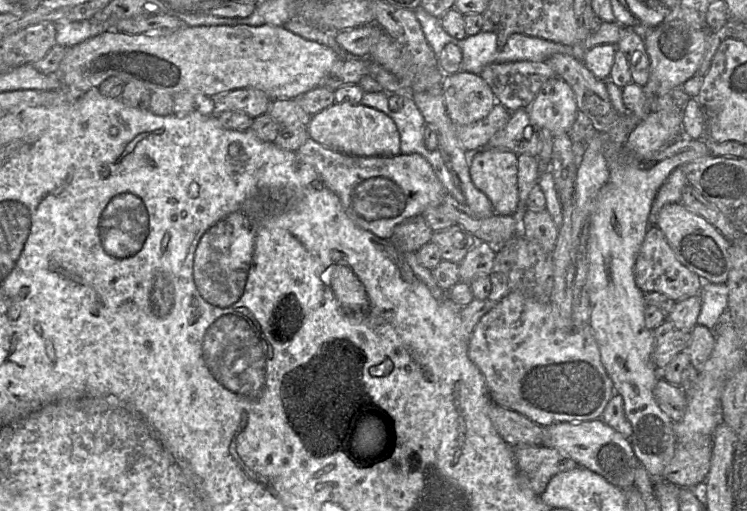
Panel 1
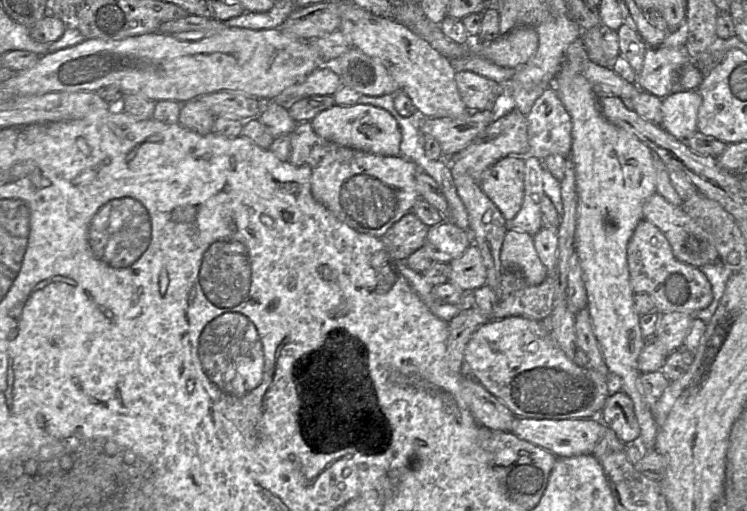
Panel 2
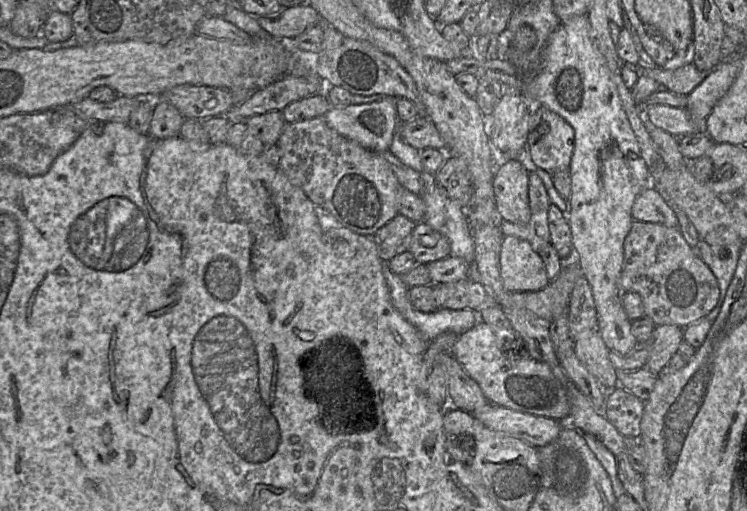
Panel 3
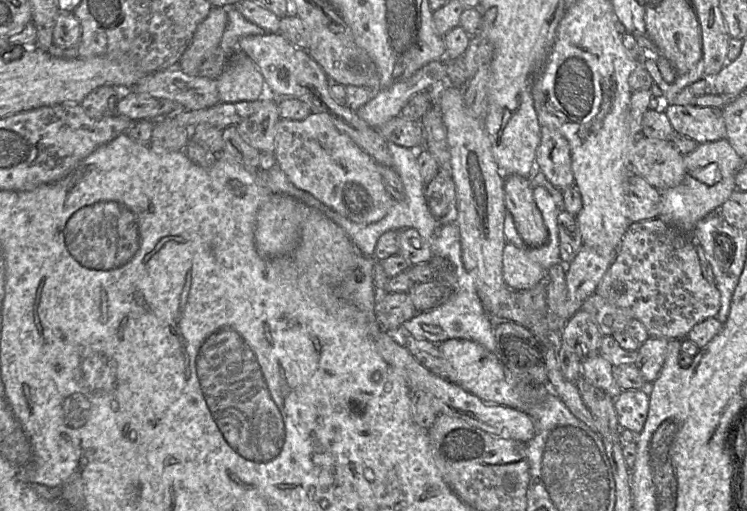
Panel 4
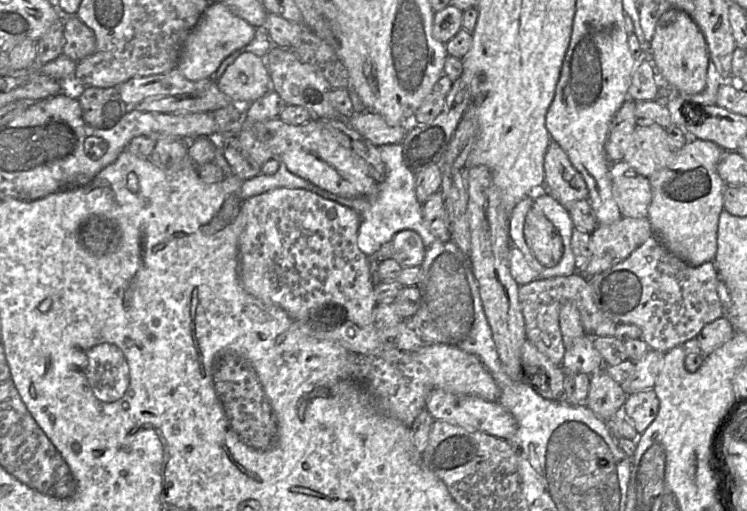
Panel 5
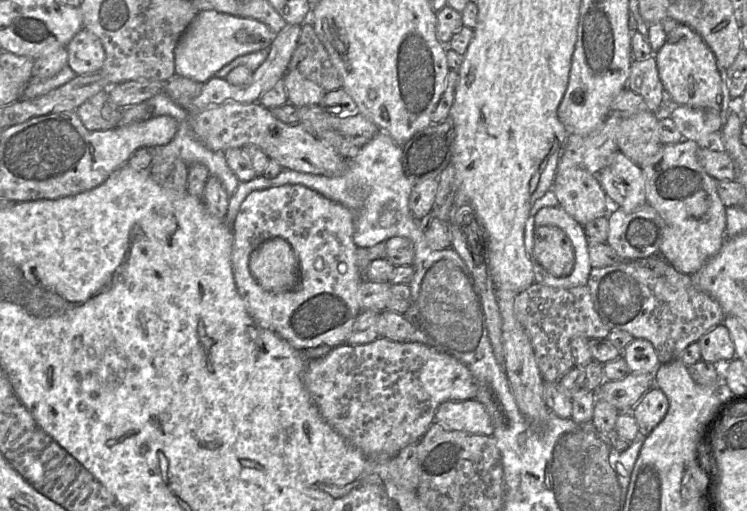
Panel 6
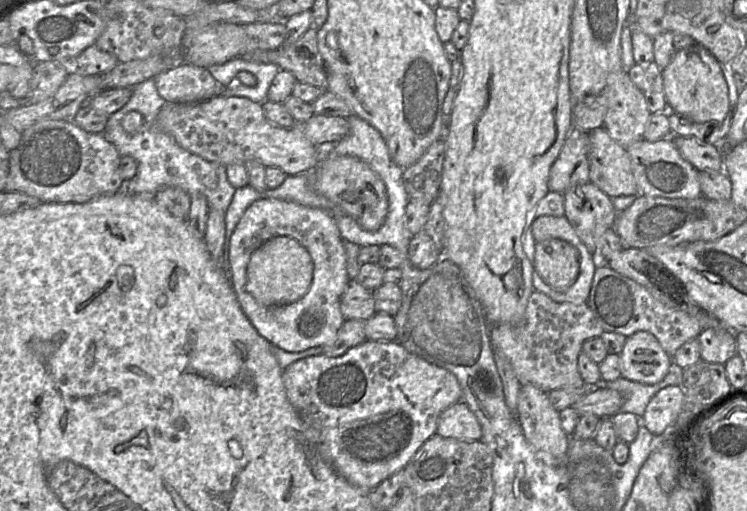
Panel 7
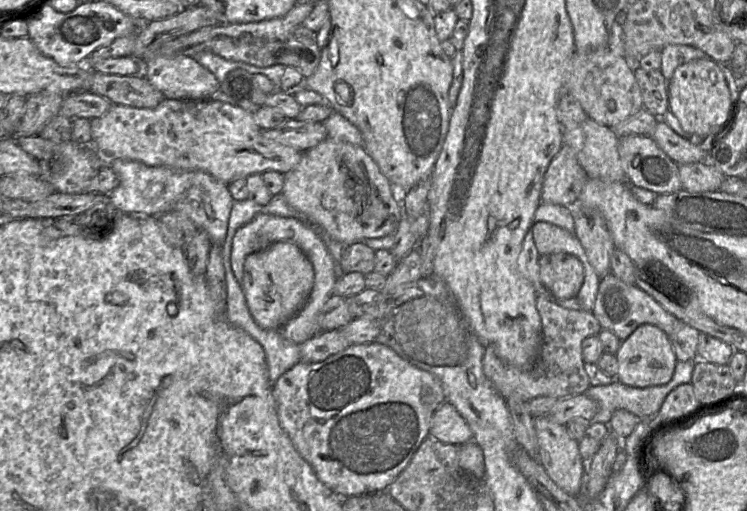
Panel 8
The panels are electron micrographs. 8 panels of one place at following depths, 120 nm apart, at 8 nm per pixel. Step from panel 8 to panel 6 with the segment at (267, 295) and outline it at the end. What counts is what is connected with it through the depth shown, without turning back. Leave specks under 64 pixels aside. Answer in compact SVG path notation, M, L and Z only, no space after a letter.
M282 238L269 239L256 248L250 256L249 269L268 292L291 291L299 285L298 259L289 242Z

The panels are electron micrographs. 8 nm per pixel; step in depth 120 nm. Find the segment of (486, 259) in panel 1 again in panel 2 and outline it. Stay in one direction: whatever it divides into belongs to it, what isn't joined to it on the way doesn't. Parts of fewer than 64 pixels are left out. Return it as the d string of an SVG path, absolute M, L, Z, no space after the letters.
M472 243L467 250L450 263L449 281L467 293L486 284L487 271L479 248Z

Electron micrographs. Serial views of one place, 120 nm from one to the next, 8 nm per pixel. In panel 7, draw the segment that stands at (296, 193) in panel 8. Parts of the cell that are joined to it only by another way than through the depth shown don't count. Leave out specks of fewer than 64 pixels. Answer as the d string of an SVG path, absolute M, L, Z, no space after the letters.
M351 156L330 157L321 161L311 172L313 189L352 217L366 231L377 231L388 213L384 182L362 160Z

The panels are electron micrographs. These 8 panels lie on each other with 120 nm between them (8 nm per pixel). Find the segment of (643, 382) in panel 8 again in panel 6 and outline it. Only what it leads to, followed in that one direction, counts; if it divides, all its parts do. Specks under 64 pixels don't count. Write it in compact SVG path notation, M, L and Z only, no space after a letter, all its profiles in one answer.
M643 338L634 339L622 351L632 373L654 373L657 371L661 362L653 344Z

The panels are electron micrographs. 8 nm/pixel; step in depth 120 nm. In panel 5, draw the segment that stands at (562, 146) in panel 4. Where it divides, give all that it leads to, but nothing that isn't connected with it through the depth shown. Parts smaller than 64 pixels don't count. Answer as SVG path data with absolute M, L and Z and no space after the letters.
M552 141L544 156L544 183L553 197L565 208L589 198L589 191L583 176L575 169L567 153Z

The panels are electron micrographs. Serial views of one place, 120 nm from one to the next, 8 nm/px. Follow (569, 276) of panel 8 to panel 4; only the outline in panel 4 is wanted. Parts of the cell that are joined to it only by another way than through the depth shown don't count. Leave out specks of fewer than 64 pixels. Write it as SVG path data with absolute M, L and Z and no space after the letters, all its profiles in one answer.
M511 174L504 178L505 206L519 235L530 247L541 247L548 241L548 230L534 197L529 178Z

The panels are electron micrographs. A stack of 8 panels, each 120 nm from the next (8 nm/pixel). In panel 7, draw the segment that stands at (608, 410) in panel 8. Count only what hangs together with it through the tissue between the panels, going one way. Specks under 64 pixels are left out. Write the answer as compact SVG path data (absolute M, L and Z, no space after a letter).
M620 377L614 381L607 382L607 383L601 383L603 386L616 390L623 396L623 406L619 410L619 412L625 413L633 413L637 415L638 417L642 417L645 413L646 407L649 404L650 400L663 388L667 387L663 386L662 384L654 386L654 387L644 387L641 386L638 382L634 382L631 380L628 380L624 377Z

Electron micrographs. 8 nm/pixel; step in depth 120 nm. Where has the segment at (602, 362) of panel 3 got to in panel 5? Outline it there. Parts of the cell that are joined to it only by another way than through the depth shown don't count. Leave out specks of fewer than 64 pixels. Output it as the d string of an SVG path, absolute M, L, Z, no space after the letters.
M605 368L590 375L586 405L600 419L604 421L613 419L623 407L627 396L621 385L607 374Z

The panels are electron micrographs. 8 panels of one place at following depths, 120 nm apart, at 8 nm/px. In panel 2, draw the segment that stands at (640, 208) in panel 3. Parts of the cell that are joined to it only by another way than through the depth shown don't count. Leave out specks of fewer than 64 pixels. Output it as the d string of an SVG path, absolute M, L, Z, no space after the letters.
M655 193L645 201L642 211L643 219L654 224L664 234L678 261L701 268L720 260L714 237L692 219L682 206L674 206L661 195Z

